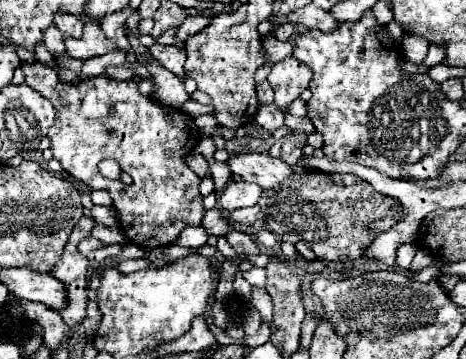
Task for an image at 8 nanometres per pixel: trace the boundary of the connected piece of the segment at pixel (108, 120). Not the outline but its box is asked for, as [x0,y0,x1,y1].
[22,61,204,249]

